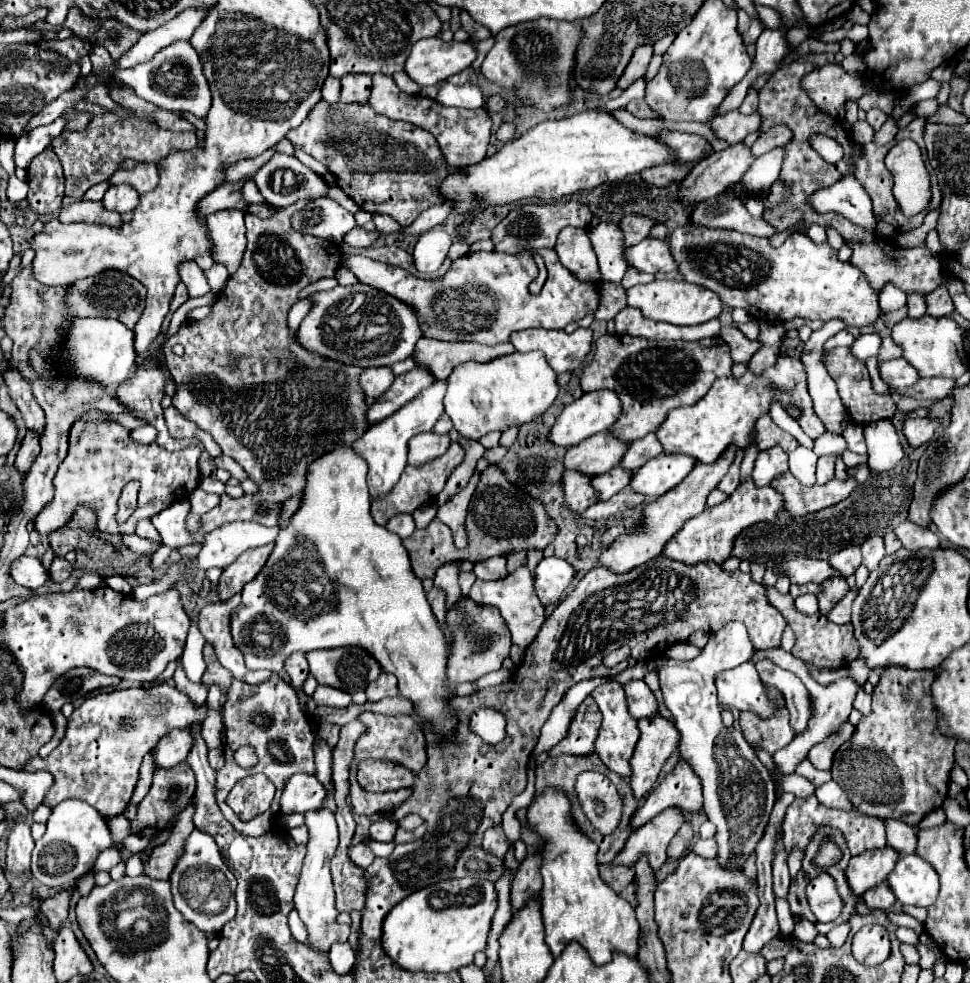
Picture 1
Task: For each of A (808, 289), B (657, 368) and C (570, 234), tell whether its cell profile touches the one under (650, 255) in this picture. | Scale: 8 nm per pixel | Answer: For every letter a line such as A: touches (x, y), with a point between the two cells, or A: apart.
A: touches (671, 255)
B: apart
C: apart

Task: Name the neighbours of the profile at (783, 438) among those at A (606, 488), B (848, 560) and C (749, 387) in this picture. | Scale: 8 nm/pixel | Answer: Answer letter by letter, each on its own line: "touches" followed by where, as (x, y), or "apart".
A: apart
B: apart
C: touches (758, 417)

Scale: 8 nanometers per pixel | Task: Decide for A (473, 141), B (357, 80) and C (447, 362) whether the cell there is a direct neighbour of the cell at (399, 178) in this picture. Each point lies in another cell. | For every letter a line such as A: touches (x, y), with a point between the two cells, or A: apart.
A: touches (429, 133)
B: touches (353, 102)
C: apart

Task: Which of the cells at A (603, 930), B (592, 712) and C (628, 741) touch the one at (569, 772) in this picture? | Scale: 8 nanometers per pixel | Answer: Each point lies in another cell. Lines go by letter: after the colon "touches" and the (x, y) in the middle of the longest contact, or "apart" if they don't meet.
A: touches (558, 790)
B: touches (571, 754)
C: touches (601, 760)

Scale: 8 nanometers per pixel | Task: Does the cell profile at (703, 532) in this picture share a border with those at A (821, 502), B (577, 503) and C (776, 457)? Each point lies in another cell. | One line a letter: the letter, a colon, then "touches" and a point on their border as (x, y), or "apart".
A: touches (779, 493)
B: apart
C: touches (758, 485)

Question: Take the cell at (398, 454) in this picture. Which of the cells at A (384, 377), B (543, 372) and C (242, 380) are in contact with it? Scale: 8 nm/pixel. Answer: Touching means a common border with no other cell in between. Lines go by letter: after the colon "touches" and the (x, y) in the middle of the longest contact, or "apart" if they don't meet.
A: apart
B: touches (444, 396)
C: touches (361, 435)

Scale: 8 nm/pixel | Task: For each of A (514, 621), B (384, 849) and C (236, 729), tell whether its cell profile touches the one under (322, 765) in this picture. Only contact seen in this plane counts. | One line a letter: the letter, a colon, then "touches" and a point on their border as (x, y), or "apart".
A: apart
B: apart
C: touches (314, 754)

